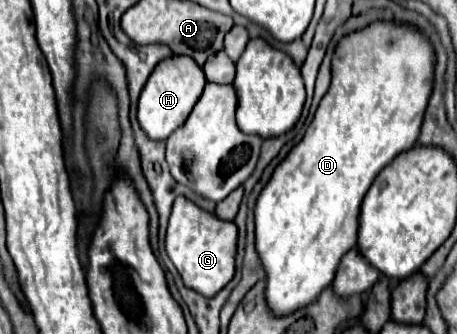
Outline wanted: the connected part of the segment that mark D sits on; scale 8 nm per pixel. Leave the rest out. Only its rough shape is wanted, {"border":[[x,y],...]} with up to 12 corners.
{"border":[[348,33],[256,203],[274,315],[312,303],[414,147],[436,53]]}

